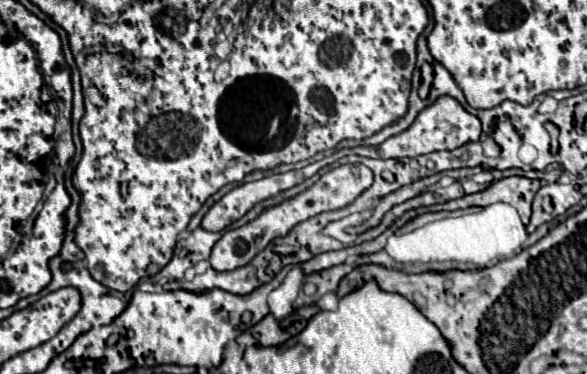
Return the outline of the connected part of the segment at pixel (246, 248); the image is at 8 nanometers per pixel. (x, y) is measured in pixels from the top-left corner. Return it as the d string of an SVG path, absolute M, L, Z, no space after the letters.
M355 163L355 165L339 165L331 171L327 171L325 175L319 177L317 183L313 183L309 189L305 189L303 193L291 197L291 199L285 199L283 203L275 205L275 207L267 207L263 209L263 213L249 221L247 225L239 227L239 229L229 229L223 233L223 237L213 245L213 251L211 251L211 257L209 257L209 263L213 269L217 271L231 271L231 269L237 269L237 267L243 267L247 265L259 251L263 251L273 239L281 237L281 235L287 235L287 231L317 215L317 213L323 213L323 211L333 211L333 209L341 209L345 205L349 205L357 195L361 195L369 185L373 183L373 171L361 163Z

